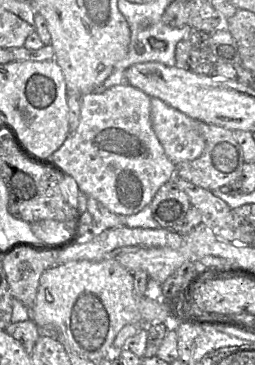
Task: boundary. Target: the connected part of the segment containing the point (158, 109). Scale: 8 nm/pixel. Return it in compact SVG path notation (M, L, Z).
M151 98L151 123L168 158L176 165L198 158L206 141L198 131L201 121L169 106L159 98Z

